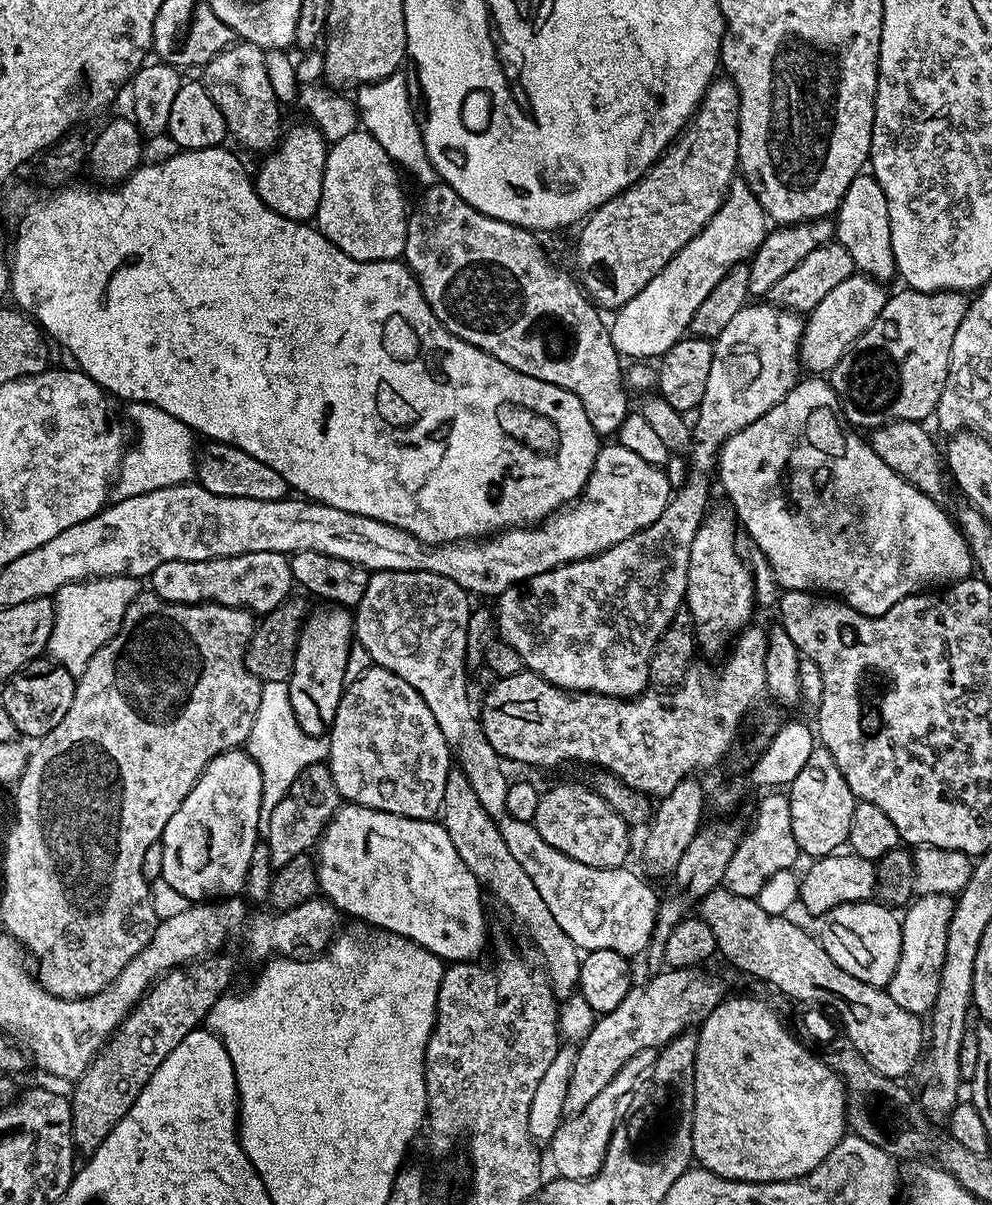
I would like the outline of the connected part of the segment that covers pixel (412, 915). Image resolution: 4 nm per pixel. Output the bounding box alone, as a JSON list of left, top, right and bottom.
[314,803,488,962]

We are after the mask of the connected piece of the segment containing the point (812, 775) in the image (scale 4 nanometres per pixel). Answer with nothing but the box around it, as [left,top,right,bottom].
[786,746,858,857]

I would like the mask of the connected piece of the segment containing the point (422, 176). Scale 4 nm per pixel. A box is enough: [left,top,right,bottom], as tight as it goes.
[354,71,441,186]

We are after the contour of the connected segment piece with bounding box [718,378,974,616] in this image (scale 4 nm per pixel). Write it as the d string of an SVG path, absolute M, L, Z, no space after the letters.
M824 378L801 379L762 418L750 422L742 430L733 434L724 447L720 449L720 459L718 461L718 477L724 483L724 488L728 491L728 496L736 510L735 515L744 528L748 531L748 536L757 544L759 555L767 560L772 567L772 573L776 575L776 581L781 589L789 592L814 592L817 594L827 594L833 598L839 598L848 604L856 612L861 612L864 616L881 616L890 610L902 598L915 596L925 590L935 589L937 586L951 586L959 584L961 580L967 580L973 575L974 561L972 551L968 548L966 538L961 534L957 523L951 515L940 509L941 505L937 501L931 500L922 490L918 490L910 482L906 482L878 454L874 454L871 443L864 440L859 431L849 424L844 416L844 407L840 404L838 394L832 389L831 383Z

